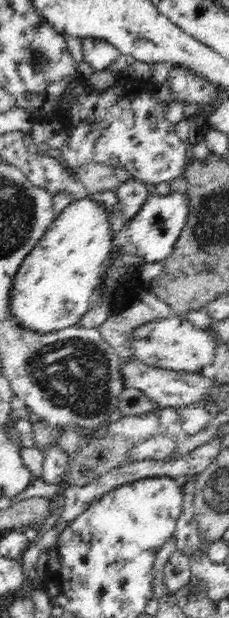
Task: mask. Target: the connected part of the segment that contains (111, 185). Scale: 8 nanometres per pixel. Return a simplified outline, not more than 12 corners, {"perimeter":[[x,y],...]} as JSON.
{"perimeter":[[86,163],[72,169],[89,194],[116,191],[114,167]]}

